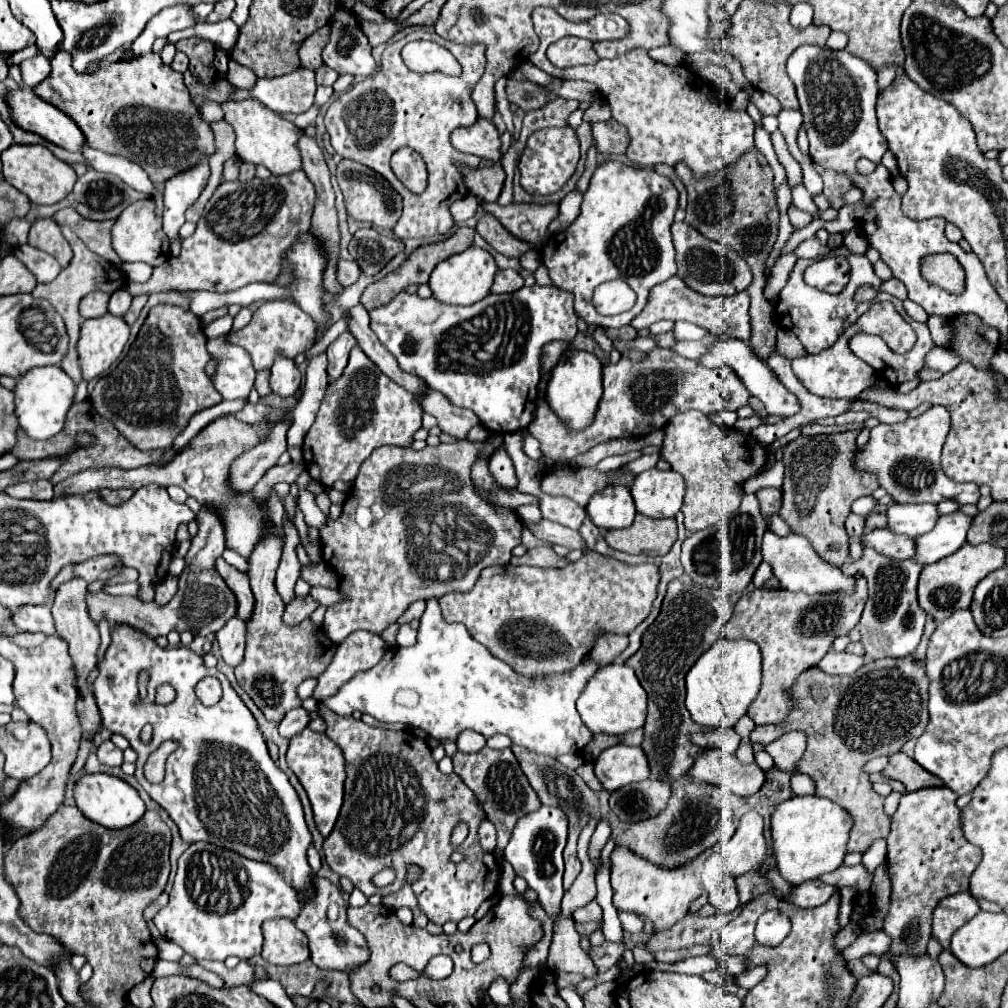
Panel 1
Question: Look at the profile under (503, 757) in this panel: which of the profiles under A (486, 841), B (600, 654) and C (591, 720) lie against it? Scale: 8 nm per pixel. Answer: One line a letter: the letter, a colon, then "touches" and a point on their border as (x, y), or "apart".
A: touches (496, 832)
B: apart
C: apart

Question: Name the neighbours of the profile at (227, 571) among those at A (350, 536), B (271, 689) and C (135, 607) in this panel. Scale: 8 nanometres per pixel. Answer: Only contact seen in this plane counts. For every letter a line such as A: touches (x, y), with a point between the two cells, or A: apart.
A: apart
B: touches (252, 596)
C: touches (227, 585)

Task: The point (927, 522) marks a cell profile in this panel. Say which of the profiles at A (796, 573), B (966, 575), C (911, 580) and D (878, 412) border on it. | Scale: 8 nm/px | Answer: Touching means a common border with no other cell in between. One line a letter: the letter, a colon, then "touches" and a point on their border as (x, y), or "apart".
A: apart
B: apart
C: apart
D: apart

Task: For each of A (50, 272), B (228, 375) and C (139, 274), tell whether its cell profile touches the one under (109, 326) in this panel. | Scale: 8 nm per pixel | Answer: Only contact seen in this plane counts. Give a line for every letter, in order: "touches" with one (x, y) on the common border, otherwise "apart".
A: apart
B: apart
C: apart

